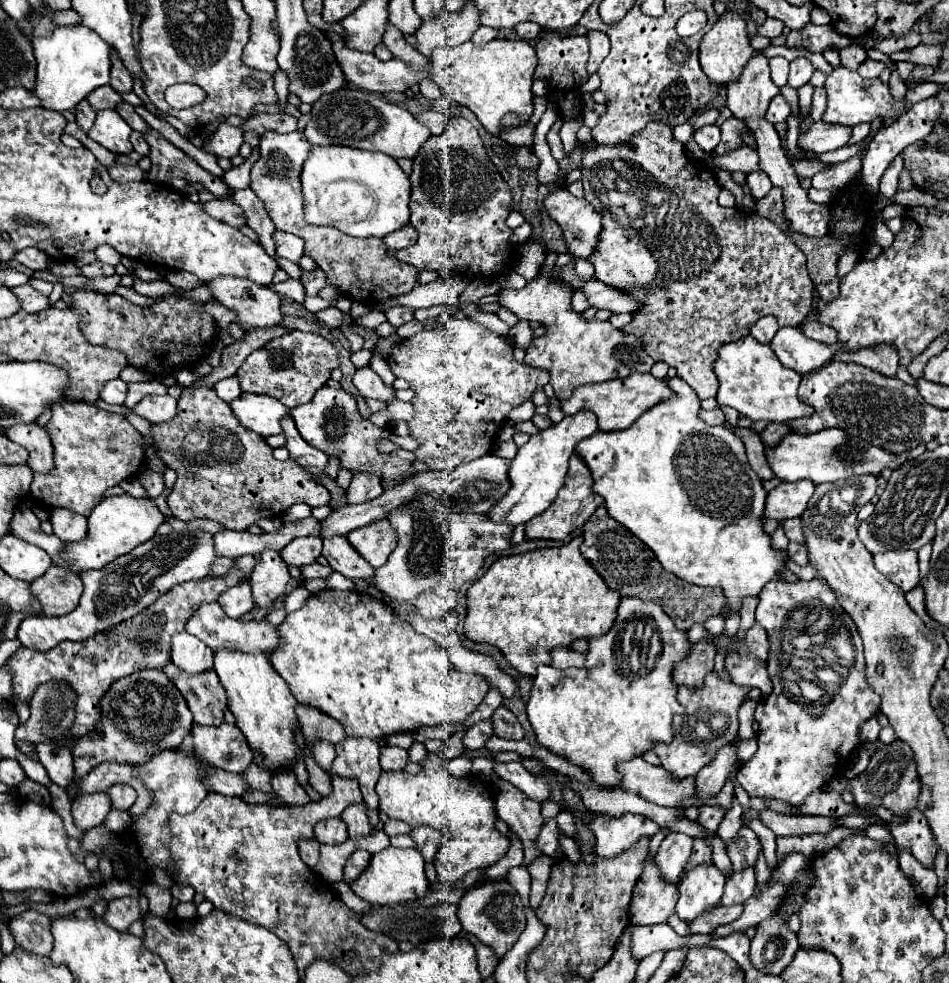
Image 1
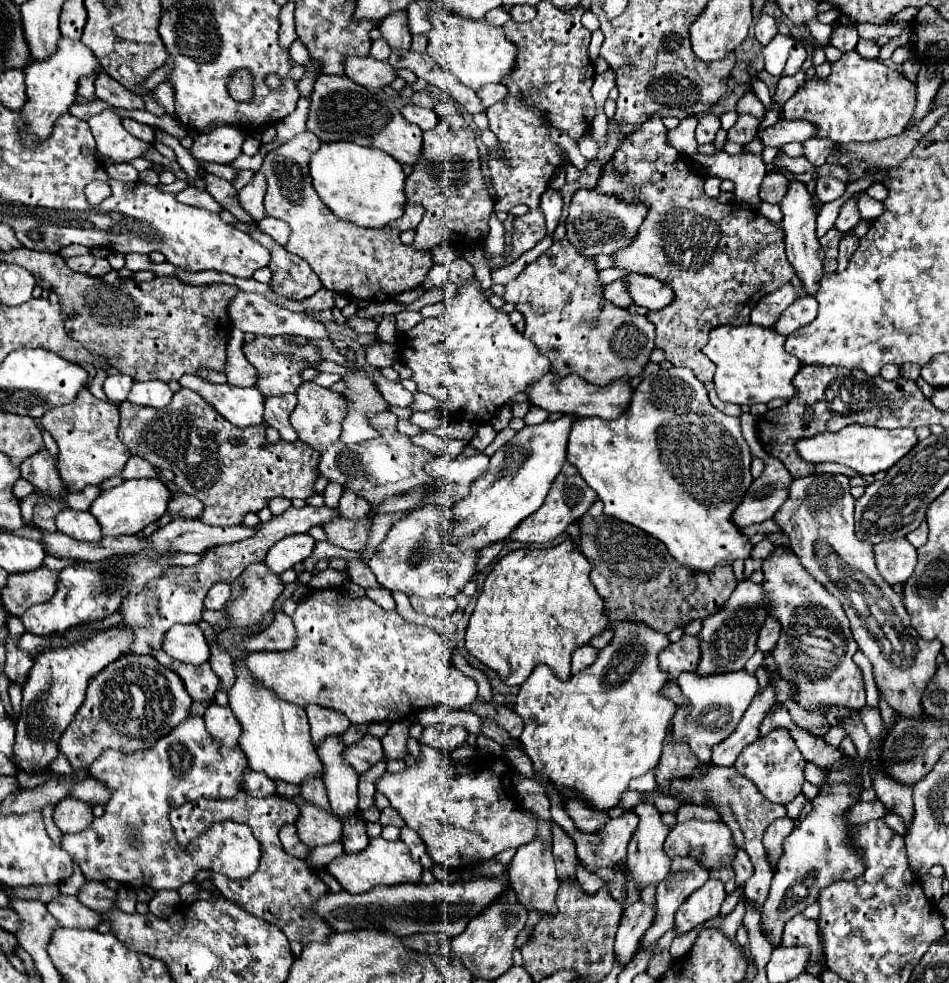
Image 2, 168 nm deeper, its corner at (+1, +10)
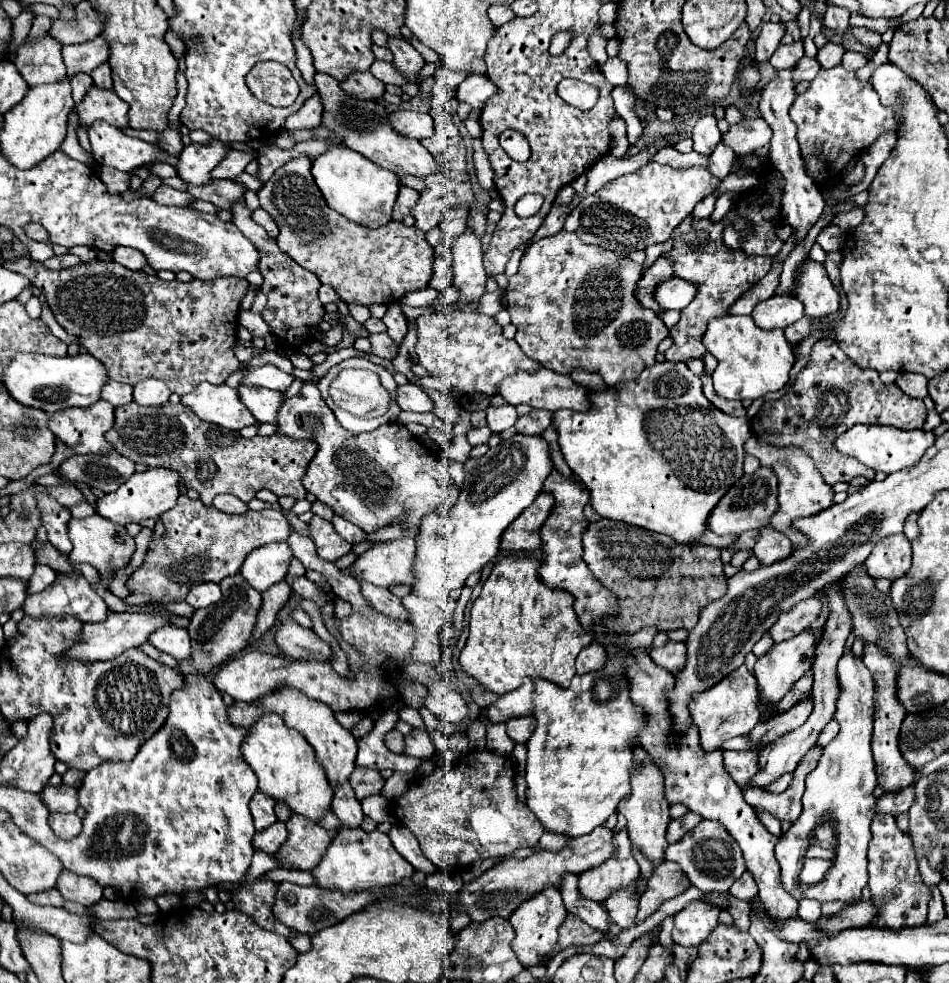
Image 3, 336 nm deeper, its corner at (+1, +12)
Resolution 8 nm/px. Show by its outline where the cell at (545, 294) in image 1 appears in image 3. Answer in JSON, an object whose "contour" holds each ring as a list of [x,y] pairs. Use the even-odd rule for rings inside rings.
{"contour":[[[565,229],[531,243],[521,257],[519,271],[509,277],[509,285],[505,289],[507,311],[511,315],[511,323],[517,327],[517,345],[529,359],[557,373],[569,373],[575,367],[581,367],[589,373],[599,373],[607,385],[635,379],[645,367],[655,363],[657,345],[669,335],[665,323],[635,297],[637,281],[645,271],[645,265],[633,263],[625,255],[615,255],[609,249],[585,245],[575,233]]]}

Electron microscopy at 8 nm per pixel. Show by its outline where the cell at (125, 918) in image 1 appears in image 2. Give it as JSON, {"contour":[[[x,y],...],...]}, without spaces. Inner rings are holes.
{"contour":[[[87,881],[79,893],[79,899],[85,907],[97,911],[97,913],[109,913],[109,909],[115,909],[117,891],[109,889],[105,883],[99,881]]]}

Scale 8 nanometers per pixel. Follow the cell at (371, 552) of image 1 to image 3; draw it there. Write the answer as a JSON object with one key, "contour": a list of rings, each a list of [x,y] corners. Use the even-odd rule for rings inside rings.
{"contour":[[[315,515],[307,523],[307,527],[309,527],[309,537],[313,539],[321,559],[337,561],[339,557],[343,557],[345,553],[351,551],[351,545],[343,543],[343,539],[339,539],[339,535],[335,535],[335,529],[331,527],[331,523],[323,521],[321,517]]]}

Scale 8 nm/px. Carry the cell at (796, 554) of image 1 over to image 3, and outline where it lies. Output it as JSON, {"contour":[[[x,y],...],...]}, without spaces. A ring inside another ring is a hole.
{"contour":[[[759,531],[741,533],[741,535],[729,545],[729,549],[731,549],[733,553],[737,553],[737,551],[741,551],[741,549],[751,549],[751,547],[757,543],[757,537],[759,537]]]}

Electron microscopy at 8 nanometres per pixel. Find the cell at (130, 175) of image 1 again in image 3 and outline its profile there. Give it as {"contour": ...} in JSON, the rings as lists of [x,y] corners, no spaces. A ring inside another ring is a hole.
{"contour":[[[101,167],[99,169],[99,179],[105,183],[107,187],[107,193],[111,195],[121,195],[129,189],[129,177],[127,173],[121,173],[121,171],[113,171],[109,167]]]}

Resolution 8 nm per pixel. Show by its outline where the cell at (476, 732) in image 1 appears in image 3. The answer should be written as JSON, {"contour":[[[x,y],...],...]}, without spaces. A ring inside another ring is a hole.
{"contour":[[[413,729],[409,735],[405,735],[405,755],[429,759],[435,753],[435,747],[427,735],[427,731]]]}

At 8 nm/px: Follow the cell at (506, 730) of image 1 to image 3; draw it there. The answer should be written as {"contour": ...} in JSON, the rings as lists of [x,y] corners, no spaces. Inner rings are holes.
{"contour":[[[527,715],[527,717],[517,717],[507,721],[507,733],[515,743],[526,743],[533,733],[536,721]]]}

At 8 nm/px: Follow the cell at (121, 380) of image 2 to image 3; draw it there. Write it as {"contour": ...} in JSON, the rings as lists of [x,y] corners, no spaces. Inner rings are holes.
{"contour":[[[109,381],[107,387],[103,387],[103,391],[101,391],[101,399],[109,401],[115,407],[127,405],[133,401],[133,387],[117,383],[117,381]]]}

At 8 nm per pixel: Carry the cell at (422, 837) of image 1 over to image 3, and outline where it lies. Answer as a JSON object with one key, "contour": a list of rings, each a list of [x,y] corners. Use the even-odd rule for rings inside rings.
{"contour":[[[393,825],[391,831],[389,831],[389,837],[391,837],[391,843],[395,845],[395,849],[397,849],[417,871],[423,871],[425,875],[437,871],[437,867],[433,867],[433,865],[429,863],[429,859],[421,853],[419,841],[415,839],[415,835],[413,835],[407,827],[403,827],[403,825]]]}

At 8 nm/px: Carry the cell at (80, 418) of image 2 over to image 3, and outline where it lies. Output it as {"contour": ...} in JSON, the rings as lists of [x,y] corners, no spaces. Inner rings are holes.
{"contour":[[[103,399],[85,409],[55,411],[49,419],[49,429],[65,445],[73,447],[75,453],[107,453],[111,445],[105,441],[105,433],[113,427],[113,411],[111,403]]]}

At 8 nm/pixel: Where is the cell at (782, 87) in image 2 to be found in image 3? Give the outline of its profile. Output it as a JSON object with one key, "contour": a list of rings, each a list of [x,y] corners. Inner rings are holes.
{"contour":[[[803,57],[803,59],[795,65],[795,81],[813,81],[819,71],[821,71],[821,65],[819,65],[817,59]]]}

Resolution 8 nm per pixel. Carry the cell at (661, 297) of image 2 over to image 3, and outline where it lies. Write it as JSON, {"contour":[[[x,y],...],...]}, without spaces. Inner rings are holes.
{"contour":[[[679,277],[661,283],[655,291],[659,305],[665,309],[685,309],[695,299],[695,295],[697,295],[695,283]]]}

